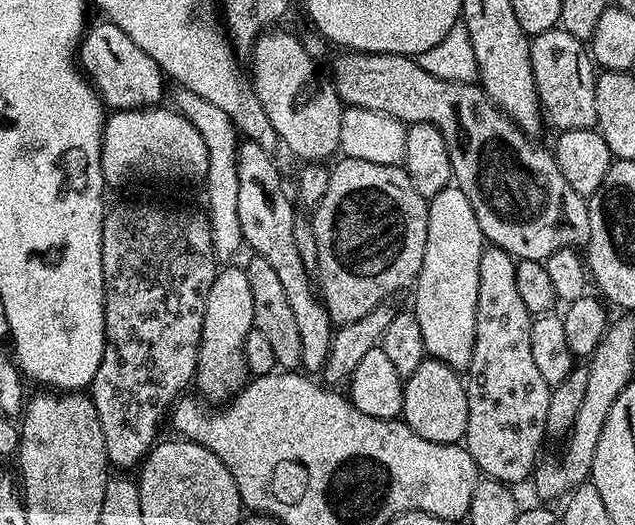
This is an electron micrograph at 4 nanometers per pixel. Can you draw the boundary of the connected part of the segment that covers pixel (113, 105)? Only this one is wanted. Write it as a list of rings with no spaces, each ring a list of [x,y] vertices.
[[[100,20],[86,29],[79,43],[79,66],[86,78],[93,83],[93,89],[110,111],[143,110],[156,106],[165,94],[167,79],[159,64],[123,32],[108,20]]]

